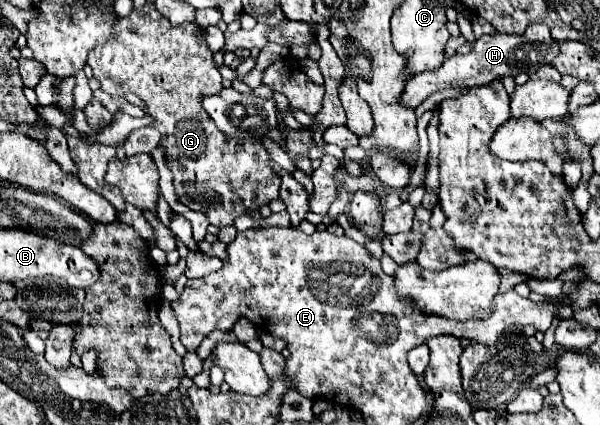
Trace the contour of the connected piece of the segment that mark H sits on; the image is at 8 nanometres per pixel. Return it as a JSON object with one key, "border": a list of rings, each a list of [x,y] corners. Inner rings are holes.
{"border":[[[541,23],[529,25],[527,31],[523,35],[501,35],[501,33],[493,33],[493,35],[483,35],[473,49],[467,55],[453,55],[449,59],[443,61],[443,65],[439,69],[433,71],[423,71],[419,75],[413,75],[407,81],[407,87],[401,95],[403,105],[407,107],[417,107],[419,103],[423,103],[431,93],[441,91],[445,87],[459,87],[459,85],[483,85],[483,83],[491,83],[495,77],[505,77],[505,75],[519,75],[519,73],[535,73],[535,65],[541,65],[541,59],[545,61],[547,57],[553,57],[559,53],[559,45],[557,41],[551,37],[549,29]]]}

